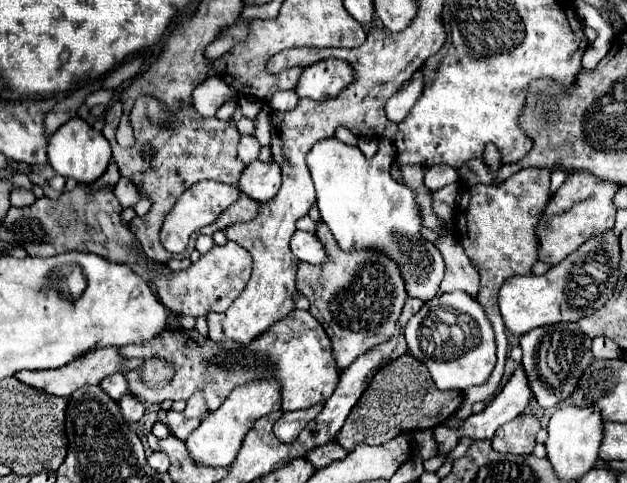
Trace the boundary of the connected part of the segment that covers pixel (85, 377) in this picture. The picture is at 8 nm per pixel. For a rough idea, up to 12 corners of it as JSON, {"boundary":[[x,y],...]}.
{"boundary":[[116,348],[92,350],[60,370],[24,370],[16,378],[52,396],[136,368]]}

